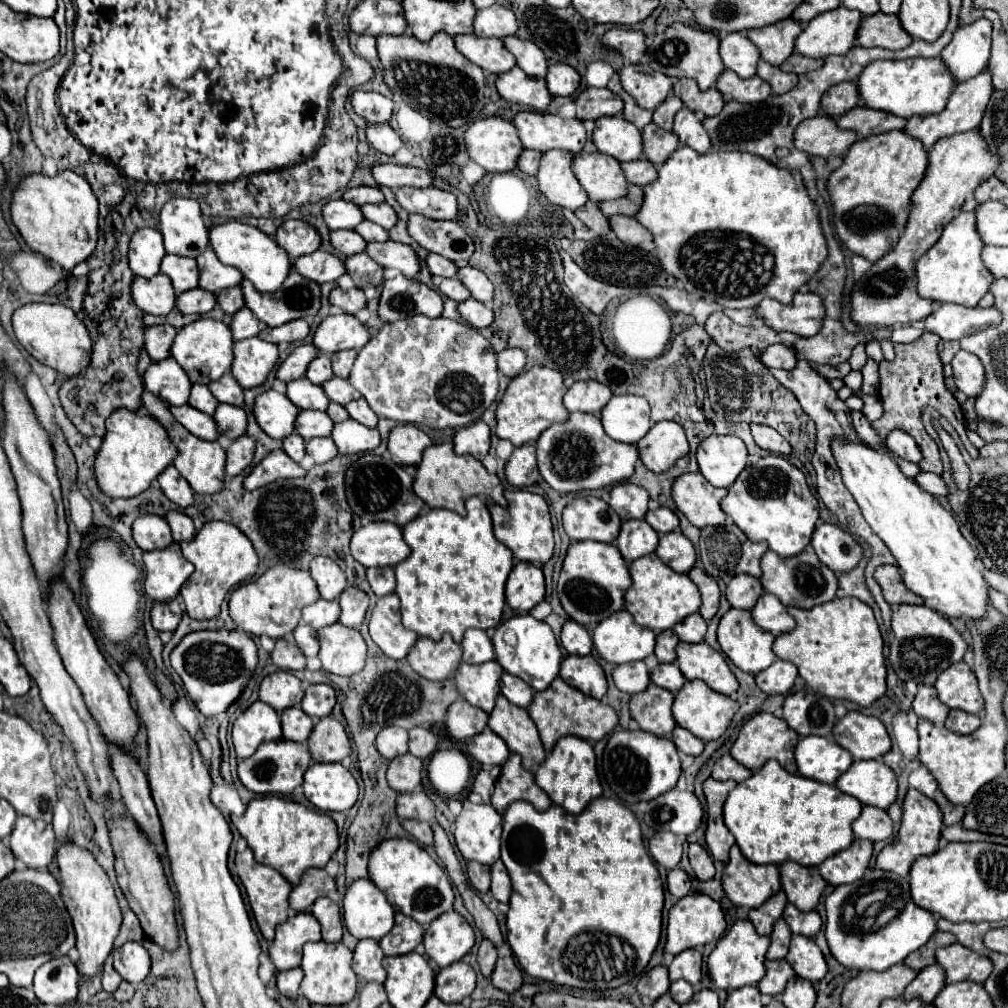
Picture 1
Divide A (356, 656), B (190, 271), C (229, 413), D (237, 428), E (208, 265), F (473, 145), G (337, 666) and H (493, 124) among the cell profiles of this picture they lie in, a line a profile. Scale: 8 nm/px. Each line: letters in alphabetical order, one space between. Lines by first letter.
A G
B
C D
E
F H

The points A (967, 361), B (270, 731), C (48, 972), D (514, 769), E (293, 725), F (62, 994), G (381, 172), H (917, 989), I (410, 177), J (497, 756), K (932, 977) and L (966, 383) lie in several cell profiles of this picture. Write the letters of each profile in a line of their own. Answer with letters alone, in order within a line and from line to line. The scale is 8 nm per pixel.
A L
B
C F
D
E
G I
H K
J

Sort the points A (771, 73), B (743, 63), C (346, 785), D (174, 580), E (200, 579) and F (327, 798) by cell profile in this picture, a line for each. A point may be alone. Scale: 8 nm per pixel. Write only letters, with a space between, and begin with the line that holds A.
A
B
C F
D
E

